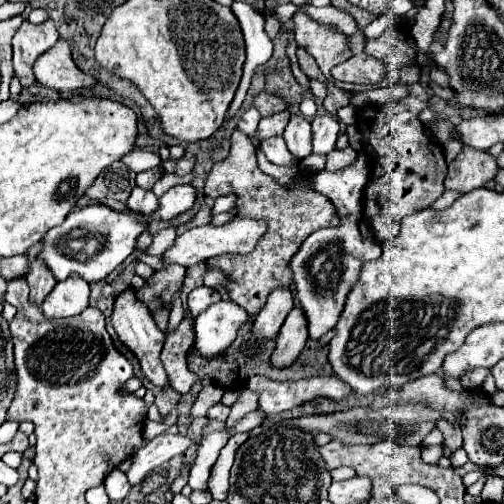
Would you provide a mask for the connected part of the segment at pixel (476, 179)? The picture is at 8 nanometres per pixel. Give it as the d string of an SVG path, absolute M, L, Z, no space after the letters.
M462 146L458 158L448 164L448 178L444 180L444 186L460 192L470 192L492 180L496 172L496 158L488 150L470 150L470 146Z

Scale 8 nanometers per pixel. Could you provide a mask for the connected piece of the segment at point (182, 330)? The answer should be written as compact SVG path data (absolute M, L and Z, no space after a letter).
M184 318L176 328L174 336L165 340L160 356L164 370L168 374L170 386L180 394L186 394L190 386L196 382L194 374L188 370L188 364L186 364L186 354L188 354L188 348L192 346L192 336L194 336L192 322Z

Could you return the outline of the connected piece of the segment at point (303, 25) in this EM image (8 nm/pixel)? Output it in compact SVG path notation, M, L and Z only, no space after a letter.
M298 10L292 16L292 20L294 20L294 38L296 38L298 46L300 48L306 48L314 56L318 68L326 74L328 82L332 80L338 88L348 90L348 92L364 92L364 90L368 90L368 86L340 82L340 80L334 80L330 76L330 70L336 64L340 64L340 62L344 62L344 60L350 58L350 46L348 46L350 44L348 42L350 36L340 34L332 26L326 28L322 22L310 18L302 10Z

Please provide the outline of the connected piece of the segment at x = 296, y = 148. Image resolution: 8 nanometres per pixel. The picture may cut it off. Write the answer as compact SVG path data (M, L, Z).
M292 114L290 116L290 122L284 130L284 140L286 140L286 146L288 150L298 158L306 158L310 156L310 140L312 140L312 130L310 130L310 122L304 118L304 116L298 116L298 114Z

